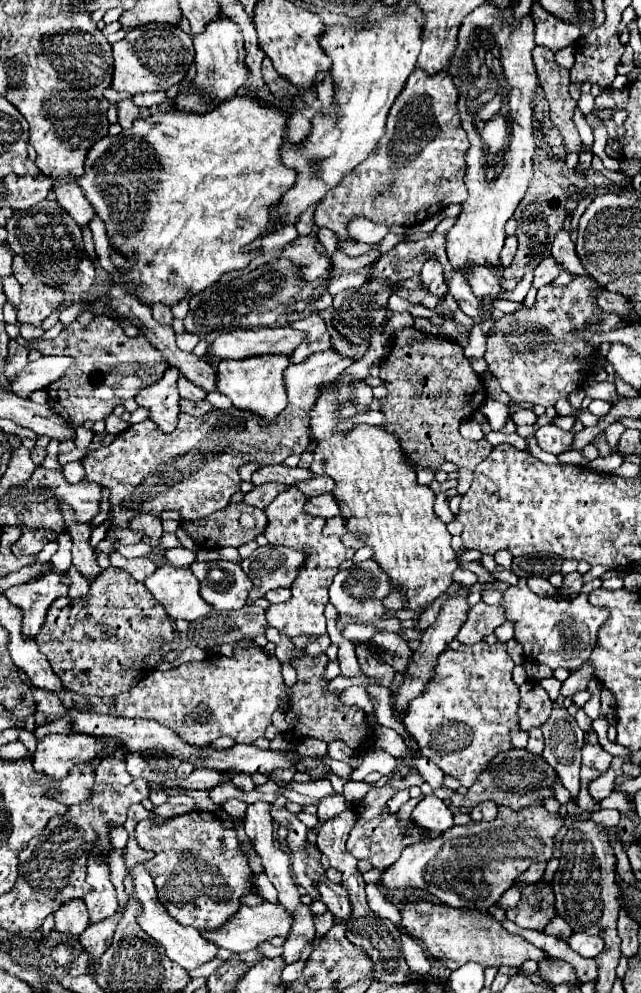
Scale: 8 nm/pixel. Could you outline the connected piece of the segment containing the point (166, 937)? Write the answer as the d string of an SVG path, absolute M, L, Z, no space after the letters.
M144 864L134 866L134 870L132 870L132 880L134 880L134 892L136 892L136 896L138 896L140 904L142 904L142 916L138 918L138 924L140 924L140 928L142 928L152 940L156 940L160 946L164 946L166 956L168 956L172 962L176 962L176 964L182 966L184 970L194 970L194 968L206 964L208 960L212 960L212 958L216 956L218 946L212 946L212 942L204 940L196 928L178 924L178 922L166 912L166 908L160 904L160 900L158 900L158 896L156 896L156 888L154 888L152 876L148 876L148 872L144 870Z

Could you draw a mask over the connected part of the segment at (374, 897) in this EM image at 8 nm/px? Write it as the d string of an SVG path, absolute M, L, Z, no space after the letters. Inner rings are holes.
M368 882L366 884L366 896L368 896L368 904L370 904L370 908L372 908L372 912L376 916L386 916L390 922L398 922L400 920L398 908L382 896L382 892L378 890L378 884Z

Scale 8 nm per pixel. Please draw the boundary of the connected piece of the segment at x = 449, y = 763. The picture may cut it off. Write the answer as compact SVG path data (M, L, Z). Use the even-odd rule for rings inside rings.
M497 642L488 644L461 645L459 649L446 649L438 657L436 678L428 684L428 690L410 702L408 714L404 716L404 726L418 742L420 754L440 766L444 774L450 774L460 780L464 788L470 788L480 772L500 754L512 748L510 732L518 728L518 706L520 694L518 686L512 680L514 662L507 653L506 644Z

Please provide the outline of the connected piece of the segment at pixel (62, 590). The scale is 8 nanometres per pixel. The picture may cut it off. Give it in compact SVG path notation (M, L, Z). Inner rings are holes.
M48 572L26 584L8 588L4 596L22 608L22 634L26 634L26 638L36 638L46 620L48 606L56 598L68 596L68 588L60 582L60 576L56 572Z

